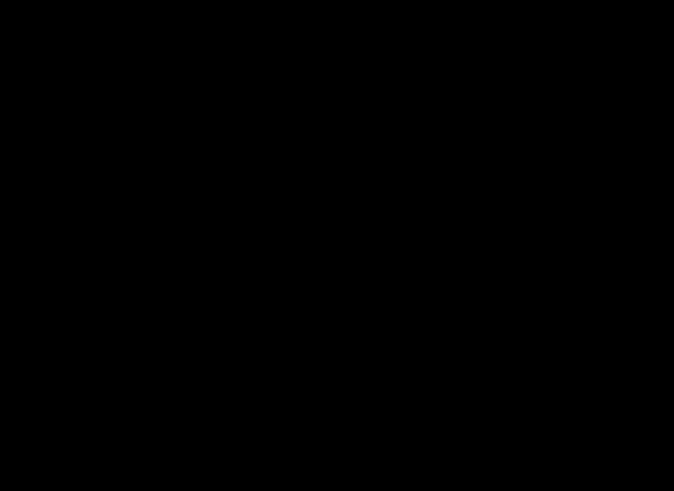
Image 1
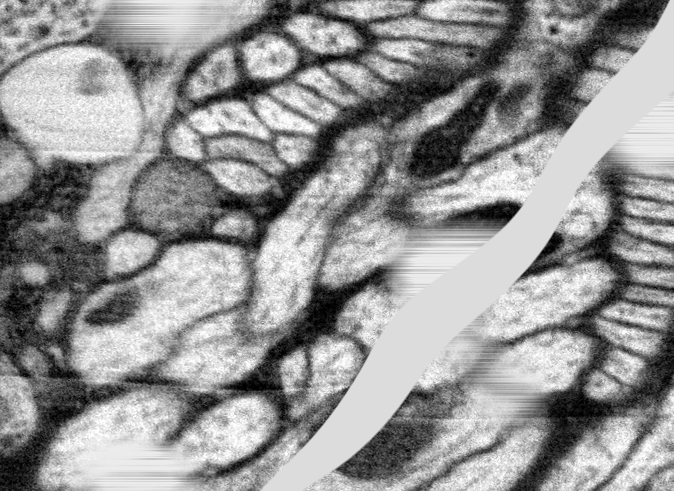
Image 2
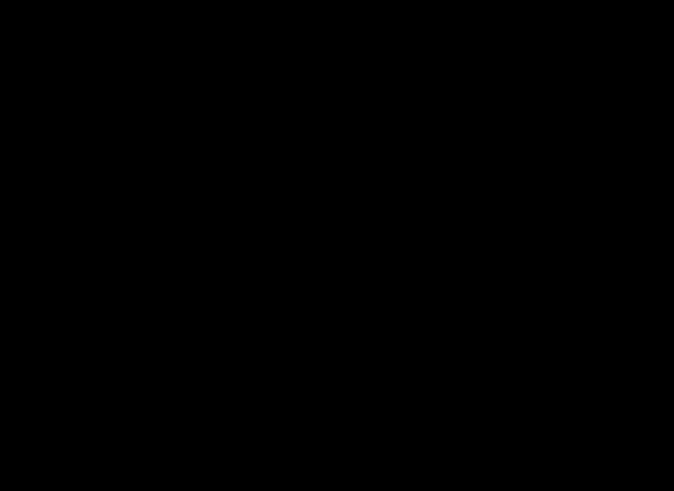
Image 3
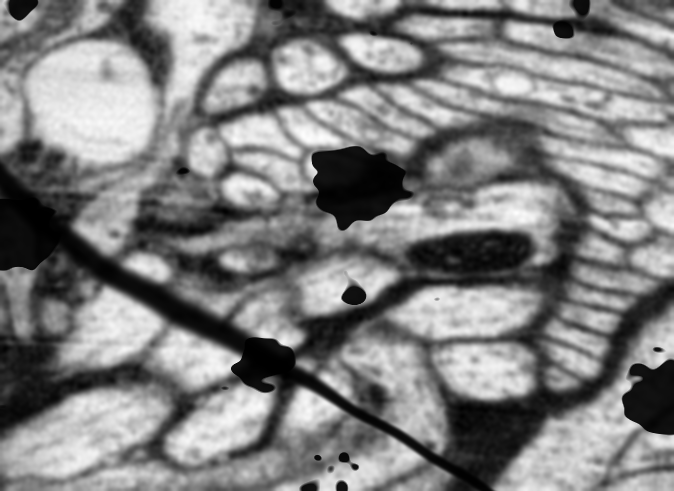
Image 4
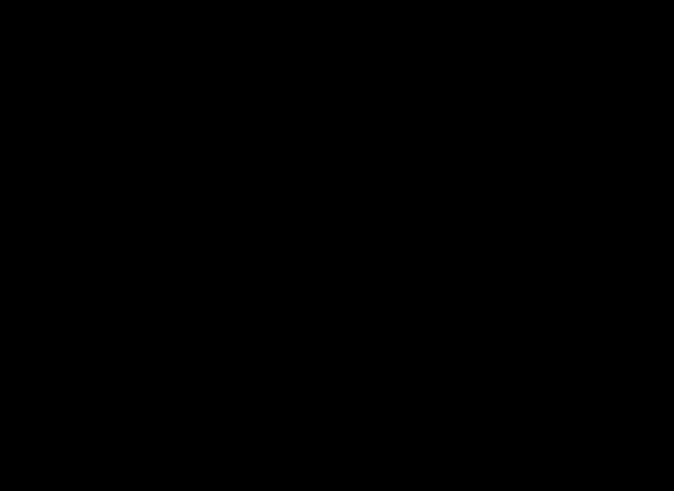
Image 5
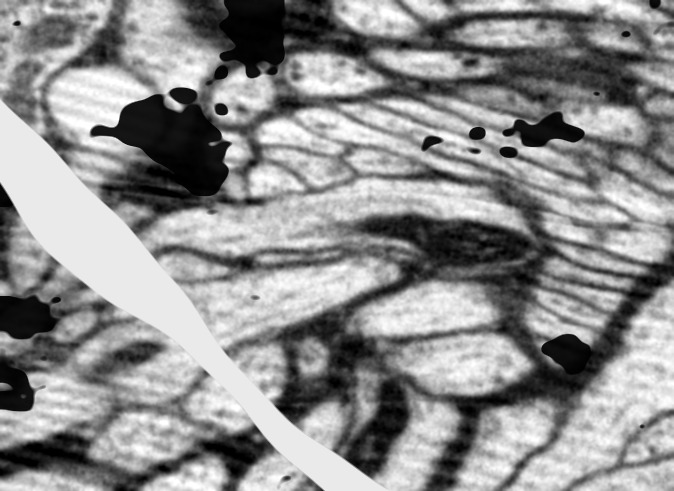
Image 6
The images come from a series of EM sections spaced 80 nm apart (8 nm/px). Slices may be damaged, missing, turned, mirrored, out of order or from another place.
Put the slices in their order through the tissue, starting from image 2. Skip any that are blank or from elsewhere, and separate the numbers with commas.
2, 4, 6

